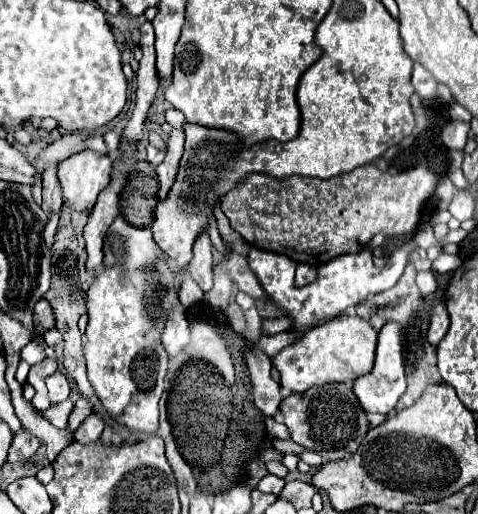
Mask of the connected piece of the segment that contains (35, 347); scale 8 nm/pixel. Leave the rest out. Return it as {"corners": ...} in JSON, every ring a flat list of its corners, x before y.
{"corners":[[29,342,29,344,23,348,21,358,23,358,23,360,27,360,29,364,37,364,37,362,41,362,41,360,45,358,45,352,43,352,43,348,41,348,39,344]]}

